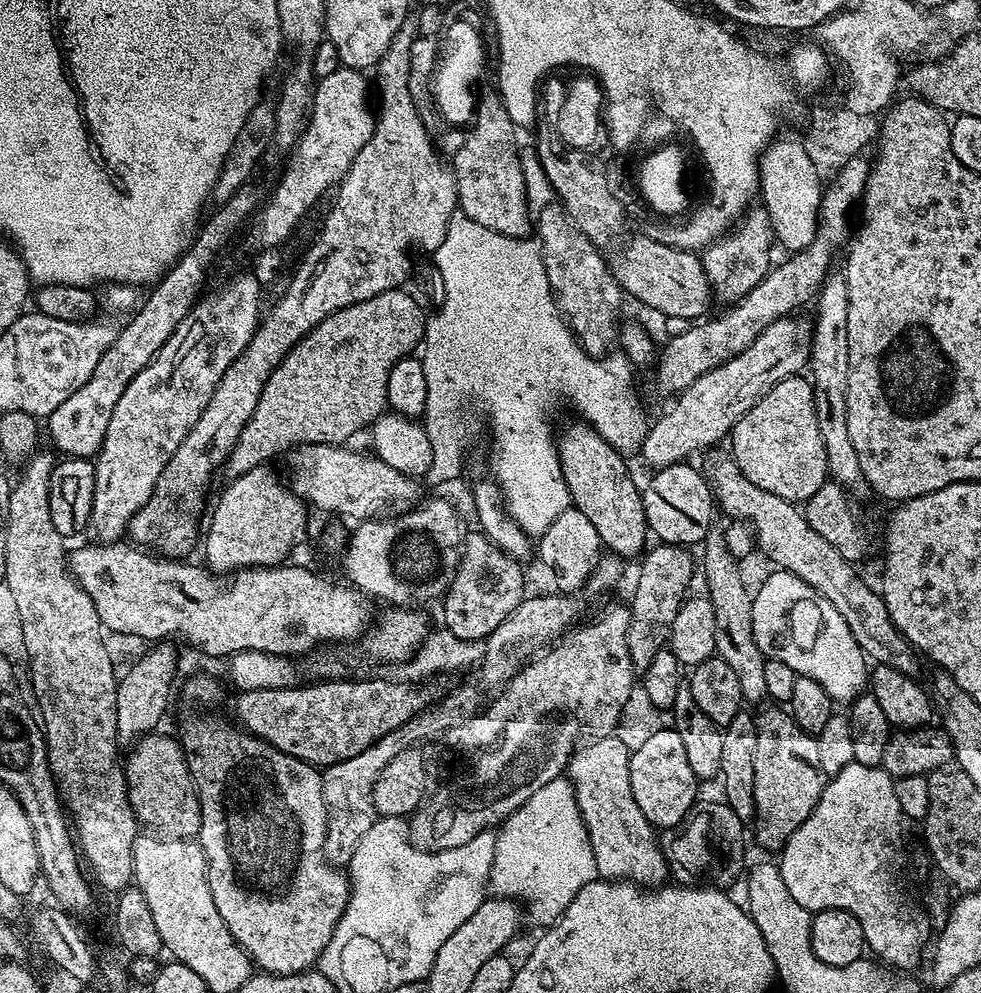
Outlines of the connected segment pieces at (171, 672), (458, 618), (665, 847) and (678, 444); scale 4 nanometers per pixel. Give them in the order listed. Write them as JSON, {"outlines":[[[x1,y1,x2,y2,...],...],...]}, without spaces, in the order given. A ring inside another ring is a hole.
{"outlines":[[[156,642,149,652,144,652,128,668,128,673,119,677,116,686,118,706,118,730,116,739,121,745,135,745,145,734,153,733,168,708,172,696,172,683,176,680,176,648,172,642]],[[479,530,463,537,460,561,452,585,442,597,444,603,443,627,449,628,459,640,483,641,491,632,498,630,502,622,522,603,526,595,524,572,521,561,494,546,490,538]],[[719,799,703,800,692,805,686,818,677,828,667,829,659,837,660,849,664,852,671,879,677,885,711,886,728,890,739,876,741,879,746,868,746,863,744,864,746,824,738,818,738,814,734,814,734,810,730,810,728,804]],[[804,314,784,316,778,322,770,322,770,326,766,326,766,330,762,330,762,334,758,334,758,338,754,338,754,342,746,346,746,350,730,358,721,368,710,370,702,374,702,378,690,382,690,386,686,386,686,390,673,399,676,401,669,412,664,412,657,420,651,421,642,449,642,457,644,456,645,462,649,464,649,469,665,468,687,461,692,458,688,456,718,443,723,436,725,439,738,422,738,418,742,418,742,414,753,408,756,401,761,400,778,382,807,369,808,351,812,349,812,320,800,315]]]}

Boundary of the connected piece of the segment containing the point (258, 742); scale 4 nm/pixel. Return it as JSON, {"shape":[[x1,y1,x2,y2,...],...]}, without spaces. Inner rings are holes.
{"shape":[[196,716,184,728,182,747,184,759,188,762,188,773,192,775,192,783,196,785,196,796,200,800,200,832,212,836,212,844,208,840,199,841,200,849,208,863,208,885,214,898,214,906,218,906,218,914,222,914,222,922,226,922,226,930,236,939,241,948,248,953,253,965,261,973,274,976,289,976,299,972,309,971,319,961,322,950,330,942,338,922,348,905,350,885,347,875,337,865,324,857,324,843,328,833,328,811,324,801,324,778,321,769,314,764,307,764,272,744,267,744,262,738,252,735,239,727,231,728,212,716]]}

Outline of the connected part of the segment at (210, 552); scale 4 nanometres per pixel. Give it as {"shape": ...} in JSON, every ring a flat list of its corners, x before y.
{"shape":[[261,466,235,477,229,483,232,485,217,498,216,505,213,508,211,505,202,536,203,563,211,571,231,574,244,568,274,568,285,563,291,557,288,555,303,542,309,505,287,483,280,484,270,469]]}

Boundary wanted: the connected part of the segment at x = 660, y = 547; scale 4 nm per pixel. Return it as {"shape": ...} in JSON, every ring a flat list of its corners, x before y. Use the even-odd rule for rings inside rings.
{"shape":[[663,542,649,547,643,553,640,564,640,577,632,592,630,607,630,630,626,630,626,646,630,646,630,662,637,674,642,674,654,662,654,654,662,650,668,642,674,618,681,604,689,595,692,584,692,556,687,547]]}

